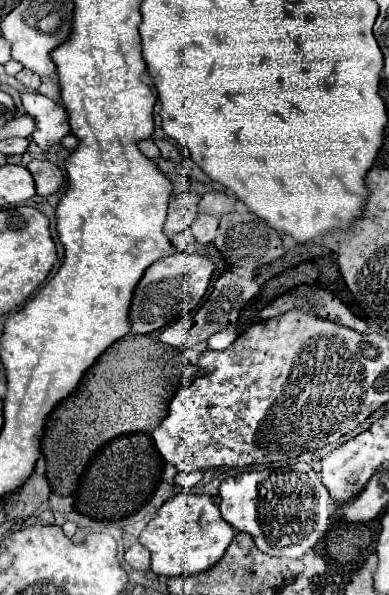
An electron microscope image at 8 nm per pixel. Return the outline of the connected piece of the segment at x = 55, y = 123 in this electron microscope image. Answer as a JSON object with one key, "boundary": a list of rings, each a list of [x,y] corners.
{"boundary":[[[21,91],[21,99],[23,99],[25,111],[31,117],[35,117],[35,121],[37,121],[37,129],[35,129],[31,139],[45,153],[49,153],[53,147],[61,145],[61,139],[65,135],[69,135],[69,131],[71,131],[65,109],[61,105],[53,103],[51,99],[47,99],[41,93],[25,93],[25,91]]]}

